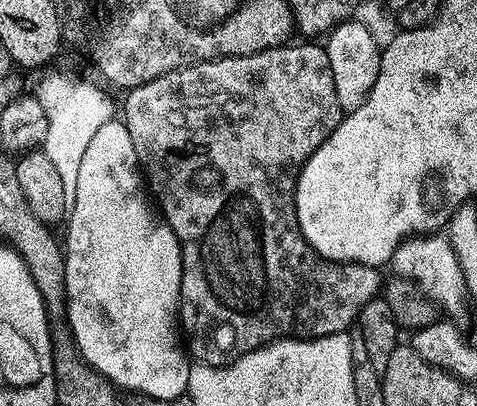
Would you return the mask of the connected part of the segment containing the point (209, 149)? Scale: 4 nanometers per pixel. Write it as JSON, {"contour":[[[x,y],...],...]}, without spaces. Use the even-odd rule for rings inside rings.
{"contour":[[[292,44],[277,45],[274,49],[251,53],[245,57],[217,57],[215,61],[199,61],[197,65],[175,69],[172,73],[162,75],[150,83],[142,83],[142,87],[134,87],[123,94],[122,120],[126,131],[130,131],[130,139],[140,160],[147,188],[159,212],[180,241],[182,275],[178,321],[186,338],[187,352],[202,365],[230,365],[255,349],[262,349],[274,341],[291,337],[311,339],[351,330],[357,324],[362,307],[377,300],[382,293],[381,270],[377,266],[359,265],[356,261],[329,261],[305,239],[300,230],[296,214],[296,181],[312,153],[318,151],[318,147],[326,143],[326,139],[330,139],[346,114],[338,103],[338,91],[334,91],[334,71],[330,71],[327,48],[323,44]]]}

